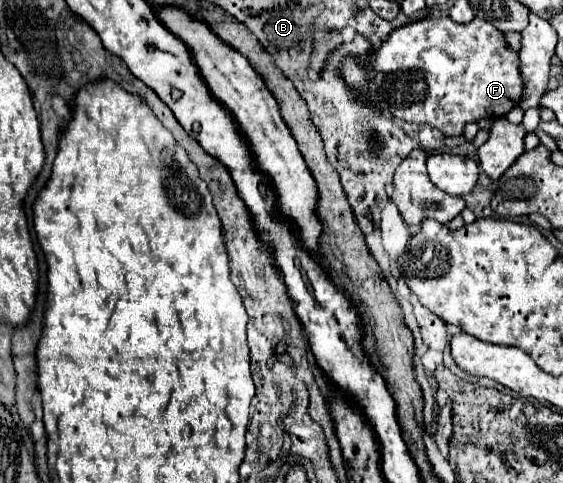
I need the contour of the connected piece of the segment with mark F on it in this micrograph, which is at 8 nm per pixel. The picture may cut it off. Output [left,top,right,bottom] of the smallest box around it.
[339,17,523,137]

